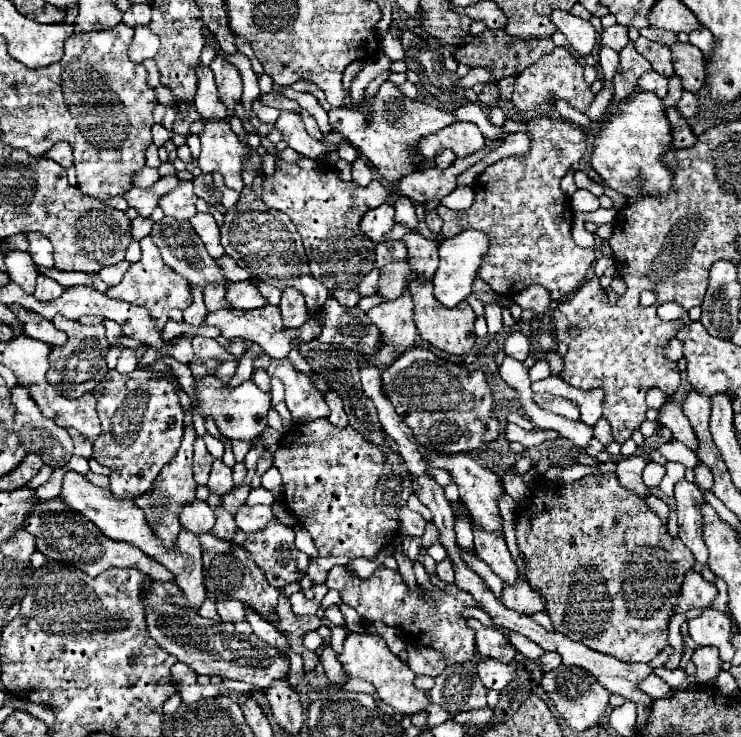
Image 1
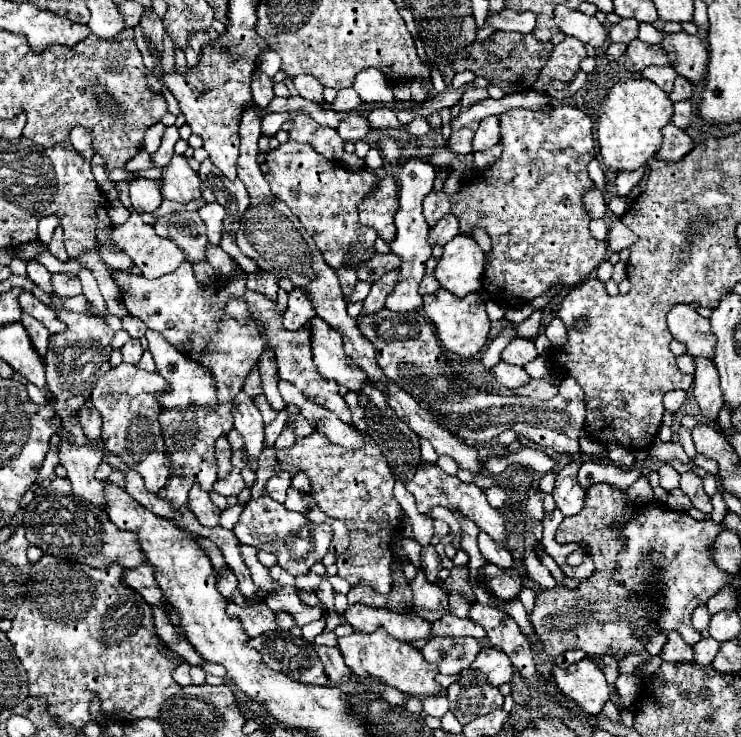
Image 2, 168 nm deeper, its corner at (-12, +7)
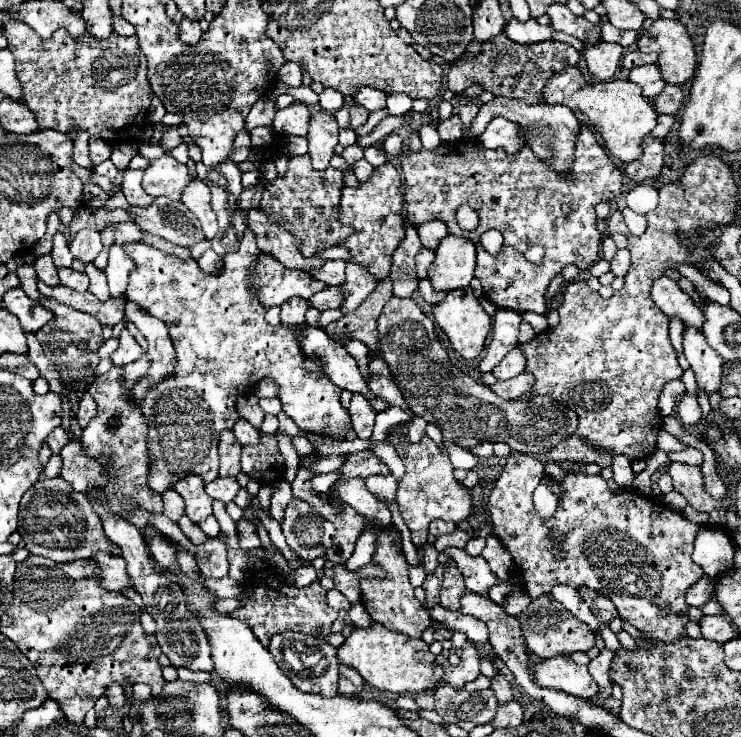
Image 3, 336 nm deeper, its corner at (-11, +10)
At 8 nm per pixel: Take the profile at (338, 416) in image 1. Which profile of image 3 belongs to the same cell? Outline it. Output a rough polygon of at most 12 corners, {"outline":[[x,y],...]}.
{"outline":[[361,394],[349,406],[357,438],[369,440],[375,410]]}

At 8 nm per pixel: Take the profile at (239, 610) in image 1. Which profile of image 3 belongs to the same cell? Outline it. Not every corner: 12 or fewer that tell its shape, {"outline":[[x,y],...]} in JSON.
{"outline":[[209,538],[195,548],[205,578],[229,574],[227,546]]}

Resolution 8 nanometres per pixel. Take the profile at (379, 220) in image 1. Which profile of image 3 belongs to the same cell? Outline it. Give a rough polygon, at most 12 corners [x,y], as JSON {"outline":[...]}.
{"outline":[[391,162],[341,194],[341,242],[387,278],[405,238],[401,178]]}

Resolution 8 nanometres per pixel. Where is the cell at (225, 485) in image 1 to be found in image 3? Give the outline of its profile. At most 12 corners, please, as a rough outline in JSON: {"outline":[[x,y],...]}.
{"outline":[[217,478],[205,492],[221,502],[231,502],[239,492],[235,478]]}

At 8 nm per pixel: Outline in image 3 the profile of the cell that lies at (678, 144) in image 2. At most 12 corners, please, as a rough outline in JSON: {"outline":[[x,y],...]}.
{"outline":[[643,138],[643,156],[627,164],[633,182],[659,176],[665,140]]}

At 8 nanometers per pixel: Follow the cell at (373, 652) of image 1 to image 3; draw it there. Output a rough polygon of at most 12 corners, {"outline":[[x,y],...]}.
{"outline":[[353,628],[337,648],[367,684],[395,694],[443,678],[421,638]]}

